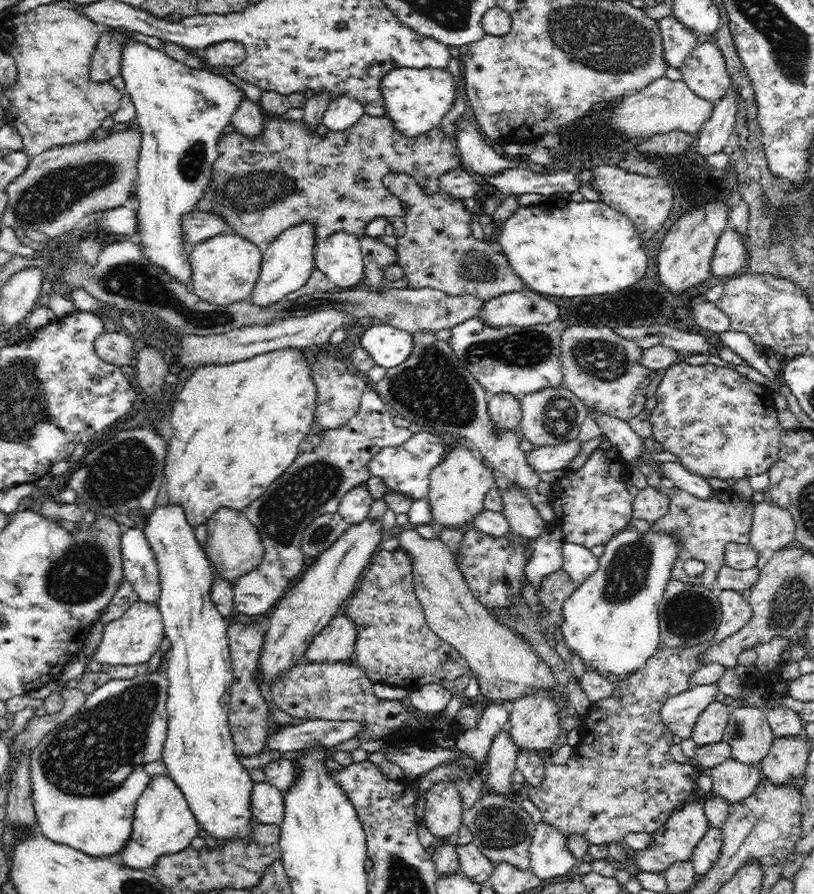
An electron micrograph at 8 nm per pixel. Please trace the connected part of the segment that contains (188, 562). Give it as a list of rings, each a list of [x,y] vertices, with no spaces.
[[[169,501],[168,504],[158,504],[152,508],[152,512],[149,513],[148,520],[145,521],[144,536],[148,539],[156,562],[158,563],[158,574],[160,579],[160,596],[158,607],[161,612],[162,619],[164,622],[164,628],[166,628],[165,637],[170,640],[170,649],[165,654],[167,662],[163,662],[163,673],[167,677],[169,684],[166,689],[167,696],[167,739],[163,748],[162,760],[166,764],[168,769],[167,774],[173,779],[178,785],[178,788],[183,792],[184,798],[187,800],[188,806],[191,808],[192,814],[196,817],[199,826],[206,830],[209,841],[219,842],[220,840],[230,840],[232,836],[248,836],[248,828],[252,828],[250,820],[252,820],[252,811],[250,811],[250,796],[252,796],[252,786],[255,782],[252,781],[247,768],[244,768],[240,764],[237,752],[234,751],[234,741],[232,741],[232,735],[230,734],[229,725],[229,708],[230,708],[230,696],[231,687],[234,682],[233,678],[233,667],[231,666],[231,657],[229,652],[229,641],[227,640],[228,624],[224,617],[218,612],[215,604],[211,599],[211,584],[215,579],[214,569],[209,560],[206,560],[206,552],[202,552],[202,547],[198,546],[196,542],[195,529],[188,524],[187,517],[183,511],[182,504],[175,504]]]

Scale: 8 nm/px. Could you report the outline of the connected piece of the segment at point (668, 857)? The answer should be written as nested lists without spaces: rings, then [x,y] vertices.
[[[700,801],[689,802],[684,804],[684,807],[672,812],[668,820],[656,832],[651,834],[653,838],[652,844],[644,847],[643,850],[630,851],[629,857],[632,858],[634,866],[640,872],[663,875],[674,862],[691,860],[694,847],[702,840],[710,826],[703,804],[704,802],[700,803]]]

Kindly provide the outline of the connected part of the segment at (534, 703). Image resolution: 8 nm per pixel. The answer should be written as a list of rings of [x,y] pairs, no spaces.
[[[538,690],[514,702],[507,728],[519,750],[539,753],[563,740],[560,708],[549,695],[548,690]]]

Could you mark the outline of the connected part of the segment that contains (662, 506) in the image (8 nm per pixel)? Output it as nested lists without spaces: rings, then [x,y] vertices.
[[[645,487],[638,490],[638,494],[635,496],[631,518],[634,520],[640,518],[640,520],[646,520],[654,525],[668,512],[670,502],[667,493],[662,491],[662,487]]]

